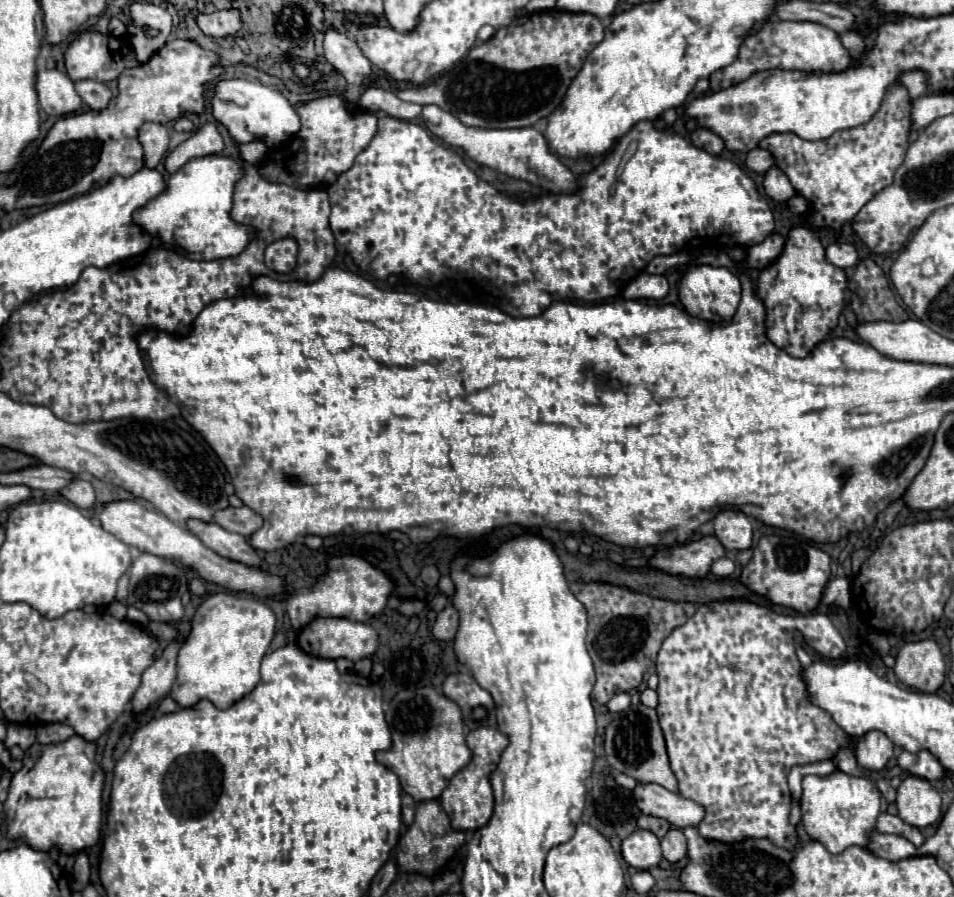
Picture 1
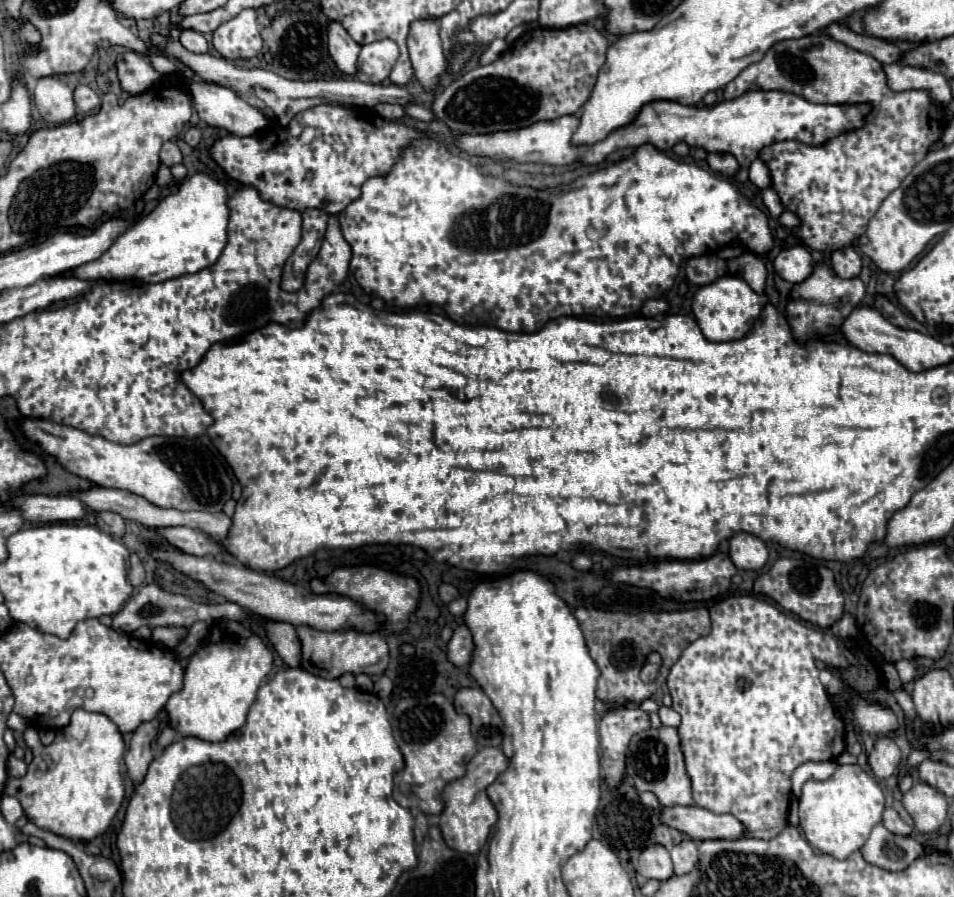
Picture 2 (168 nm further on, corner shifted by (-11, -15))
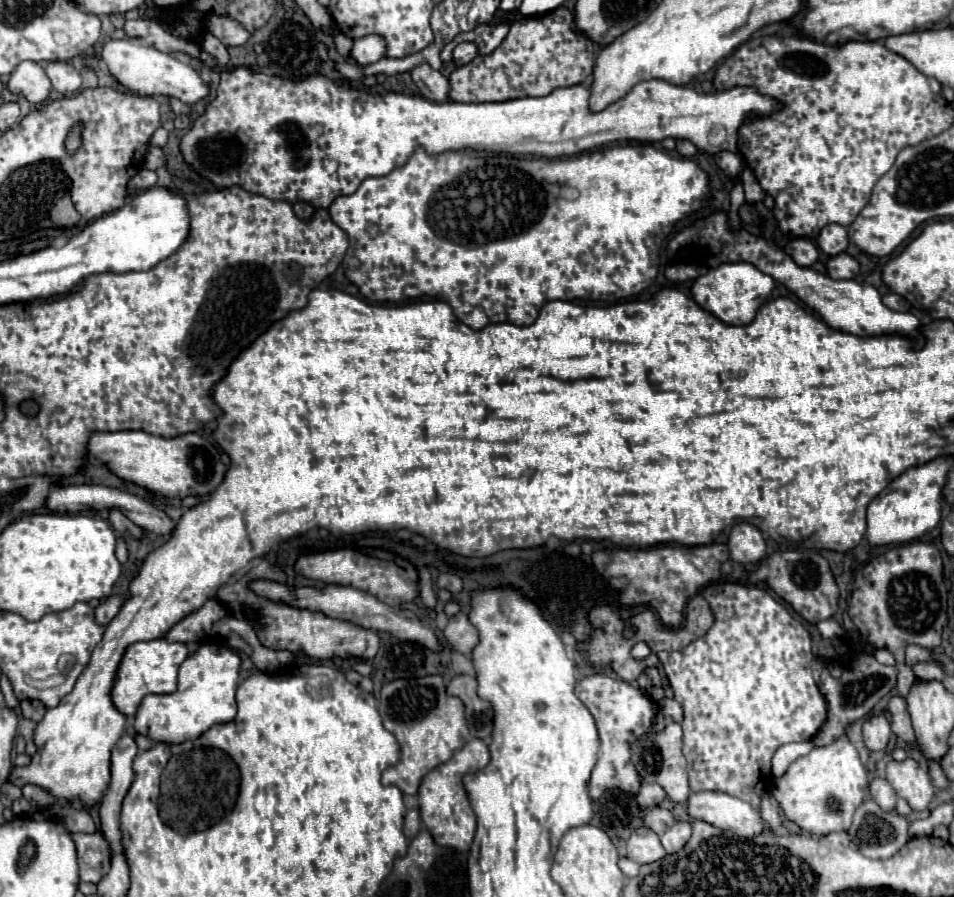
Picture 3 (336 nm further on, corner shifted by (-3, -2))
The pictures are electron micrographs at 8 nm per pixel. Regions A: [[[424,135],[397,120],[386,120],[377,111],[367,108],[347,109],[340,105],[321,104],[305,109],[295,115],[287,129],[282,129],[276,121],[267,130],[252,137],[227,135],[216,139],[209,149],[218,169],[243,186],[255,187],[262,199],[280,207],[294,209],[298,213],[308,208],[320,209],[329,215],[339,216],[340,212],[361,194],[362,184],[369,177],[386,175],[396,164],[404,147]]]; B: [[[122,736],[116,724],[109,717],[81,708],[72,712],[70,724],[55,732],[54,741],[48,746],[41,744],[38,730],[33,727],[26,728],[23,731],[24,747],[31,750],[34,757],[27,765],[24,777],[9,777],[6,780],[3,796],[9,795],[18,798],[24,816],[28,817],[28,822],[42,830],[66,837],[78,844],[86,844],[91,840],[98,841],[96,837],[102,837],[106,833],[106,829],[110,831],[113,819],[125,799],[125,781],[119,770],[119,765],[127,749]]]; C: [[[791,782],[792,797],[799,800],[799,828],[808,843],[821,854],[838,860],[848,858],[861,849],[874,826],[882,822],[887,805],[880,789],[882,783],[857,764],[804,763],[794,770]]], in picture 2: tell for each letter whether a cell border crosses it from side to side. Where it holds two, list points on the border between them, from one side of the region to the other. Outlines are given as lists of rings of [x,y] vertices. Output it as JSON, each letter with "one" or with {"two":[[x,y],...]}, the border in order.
{"A":"one","B":"one","C":{"two":[[839,765],[829,778],[823,781],[808,781],[801,788],[799,800]]}}

